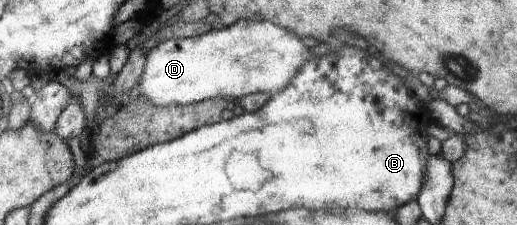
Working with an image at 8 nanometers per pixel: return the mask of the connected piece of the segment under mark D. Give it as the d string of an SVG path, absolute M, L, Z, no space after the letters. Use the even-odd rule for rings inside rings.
M240 21L222 29L210 30L204 35L193 38L175 37L159 43L147 52L145 66L140 77L139 87L134 95L146 97L152 105L190 105L208 98L226 98L237 100L253 93L268 93L269 96L282 93L292 80L312 59L308 47L296 35L288 35L282 27L276 27L268 21Z

